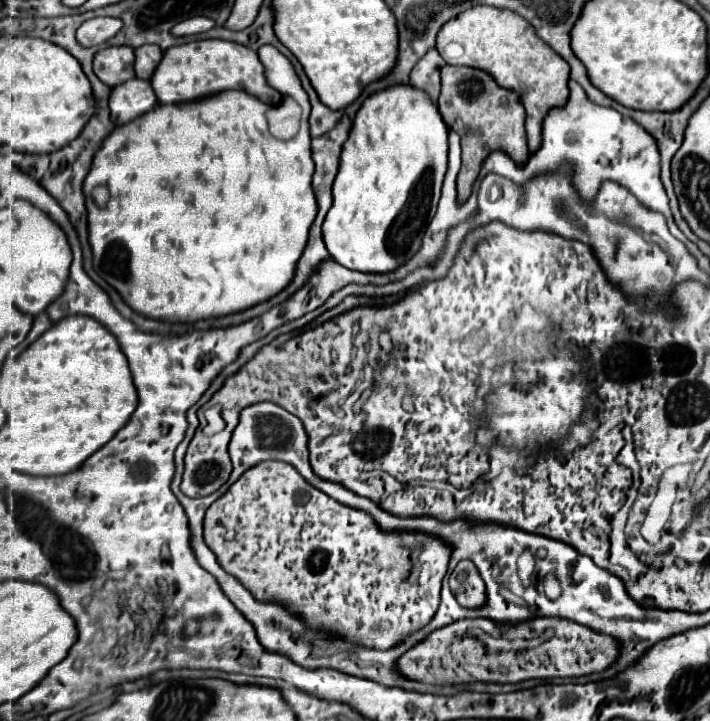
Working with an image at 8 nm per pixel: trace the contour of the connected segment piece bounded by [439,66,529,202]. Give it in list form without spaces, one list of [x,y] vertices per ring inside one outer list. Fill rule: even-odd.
[[[443,66],[439,110],[443,112],[447,126],[461,136],[463,166],[457,176],[459,202],[465,202],[469,198],[471,186],[481,170],[481,162],[487,158],[487,152],[491,152],[491,148],[503,148],[519,164],[527,160],[529,148],[523,104],[515,92],[501,88],[489,72],[469,66]]]

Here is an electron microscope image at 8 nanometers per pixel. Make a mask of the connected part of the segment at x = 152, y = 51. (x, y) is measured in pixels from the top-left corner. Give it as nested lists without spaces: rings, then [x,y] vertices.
[[[145,44],[135,50],[135,76],[137,78],[151,78],[151,72],[157,68],[159,60],[163,58],[161,48],[155,44]]]

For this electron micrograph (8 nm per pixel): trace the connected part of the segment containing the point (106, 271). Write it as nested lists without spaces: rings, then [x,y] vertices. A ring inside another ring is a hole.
[[[261,46],[259,48],[259,58],[265,66],[265,78],[267,84],[281,90],[283,96],[291,96],[297,100],[297,104],[303,108],[303,120],[301,120],[301,130],[295,138],[291,140],[277,140],[269,134],[267,128],[267,118],[265,118],[265,104],[245,92],[245,90],[223,90],[193,102],[183,102],[183,104],[159,104],[153,110],[141,114],[139,118],[117,126],[101,144],[101,148],[95,152],[91,170],[83,182],[83,194],[85,194],[85,204],[89,212],[89,244],[93,250],[93,266],[101,278],[105,278],[121,296],[123,300],[139,314],[147,318],[157,318],[157,320],[169,320],[169,322],[195,322],[211,316],[223,316],[231,314],[243,308],[249,308],[253,304],[259,304],[277,292],[281,292],[293,278],[295,274],[295,264],[307,244],[309,228],[315,220],[317,204],[315,204],[315,194],[311,192],[311,176],[313,176],[313,160],[311,160],[311,136],[309,136],[309,100],[307,92],[301,86],[299,76],[295,74],[293,64],[273,46]],[[95,186],[107,186],[109,190],[109,200],[105,206],[97,206],[91,192]]]

